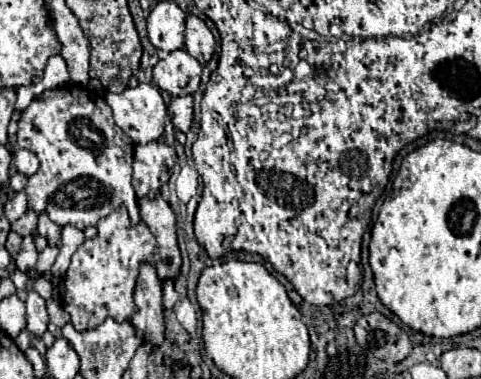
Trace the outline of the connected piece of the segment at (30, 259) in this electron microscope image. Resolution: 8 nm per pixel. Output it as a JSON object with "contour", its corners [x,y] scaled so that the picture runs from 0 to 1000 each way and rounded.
{"contour":[[[67,620],[48,625],[48,636],[33,675],[35,710],[54,723],[56,715],[75,699],[79,665]]]}

